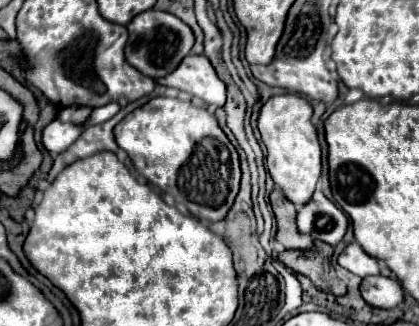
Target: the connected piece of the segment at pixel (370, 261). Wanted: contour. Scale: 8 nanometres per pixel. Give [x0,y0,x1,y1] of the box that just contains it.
[338,241,378,277]

